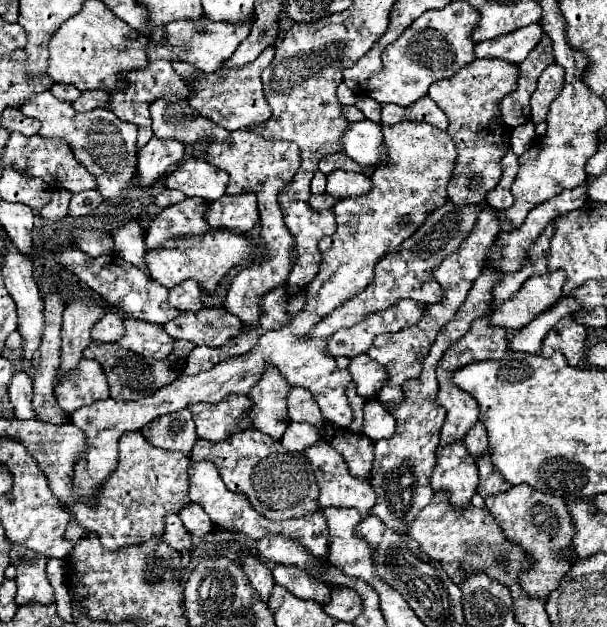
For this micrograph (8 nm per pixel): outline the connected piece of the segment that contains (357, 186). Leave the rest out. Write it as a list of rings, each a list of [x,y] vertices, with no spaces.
[[[334,170],[332,174],[328,174],[326,194],[336,196],[336,198],[347,198],[366,194],[371,187],[370,177],[361,172]]]

